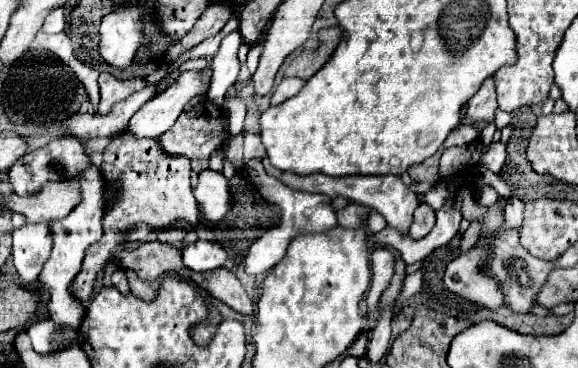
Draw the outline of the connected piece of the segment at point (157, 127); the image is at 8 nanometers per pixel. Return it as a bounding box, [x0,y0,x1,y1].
[126,67,212,139]

